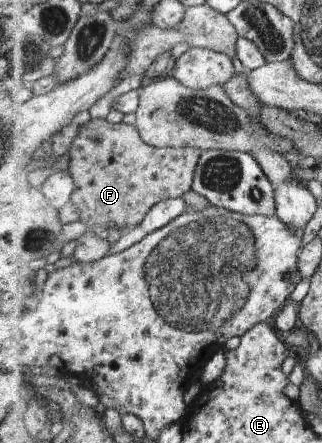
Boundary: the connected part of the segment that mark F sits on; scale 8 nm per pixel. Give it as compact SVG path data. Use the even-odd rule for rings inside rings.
M106 117L91 119L79 127L70 148L68 170L75 185L71 203L80 213L79 221L85 223L88 229L99 231L113 221L114 227L121 234L126 234L146 217L154 205L172 197L182 198L193 189L196 166L202 153L201 149L194 148L155 148L144 141L135 124L112 123Z

